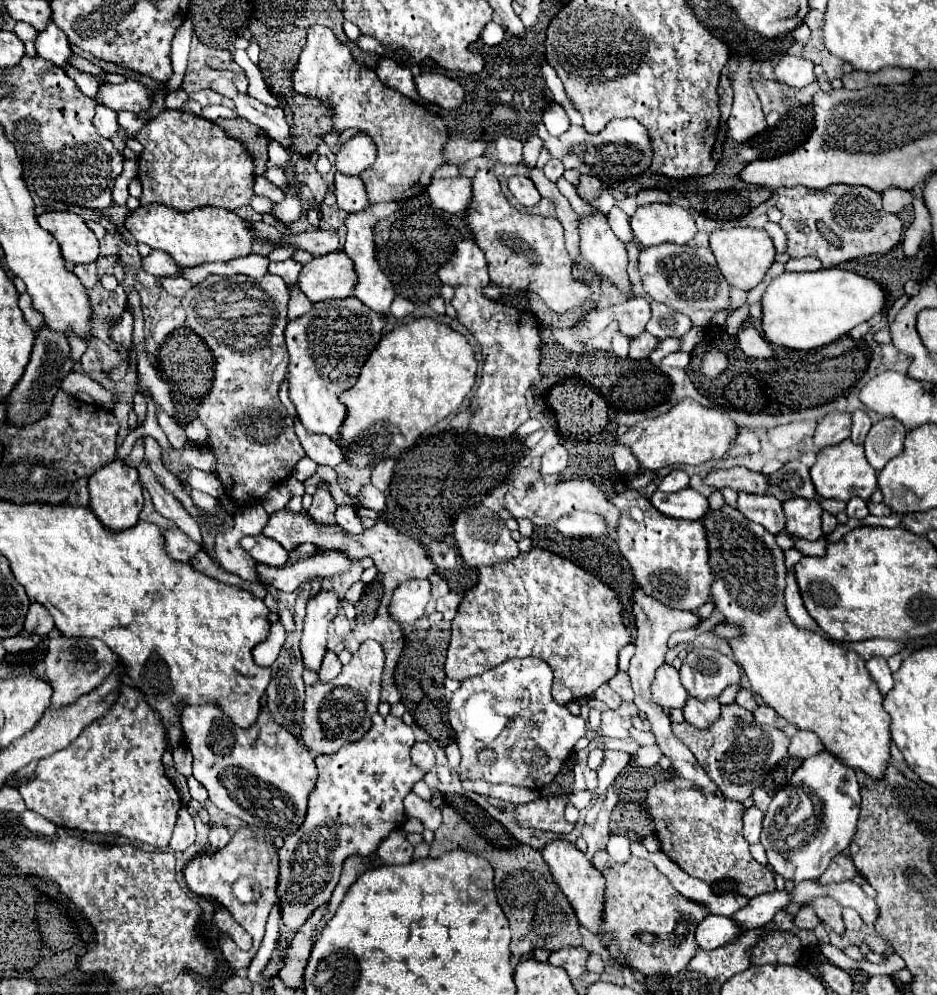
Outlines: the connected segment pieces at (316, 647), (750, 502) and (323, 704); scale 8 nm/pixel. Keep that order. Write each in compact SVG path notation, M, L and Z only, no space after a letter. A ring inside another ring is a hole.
M321 590L307 602L307 616L303 620L301 654L305 668L319 672L327 652L327 626L339 612L339 596L333 590Z
M739 494L739 512L745 518L761 524L773 536L785 530L783 506L777 498L771 498L771 494Z
M367 640L353 652L351 660L343 666L341 674L323 684L305 686L305 716L303 716L303 744L315 754L335 754L347 742L359 740L371 726L371 716L379 706L381 674L385 654L379 642Z

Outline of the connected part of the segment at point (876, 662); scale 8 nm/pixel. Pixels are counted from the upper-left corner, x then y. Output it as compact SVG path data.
M871 658L867 662L867 670L869 670L871 680L879 686L879 692L885 696L893 688L893 676L887 666L887 660L885 658Z

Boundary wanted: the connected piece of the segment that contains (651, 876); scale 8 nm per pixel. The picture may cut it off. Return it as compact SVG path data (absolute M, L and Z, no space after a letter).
M599 850L593 856L593 866L605 876L607 880L607 902L605 902L605 922L603 928L607 932L605 938L601 938L603 944L609 944L611 940L621 942L621 950L627 954L627 966L637 968L643 974L669 974L675 976L679 974L689 960L695 956L695 926L707 916L707 910L687 898L683 898L671 884L669 880L647 860L641 858L631 858L625 864L619 864L609 858L605 850Z

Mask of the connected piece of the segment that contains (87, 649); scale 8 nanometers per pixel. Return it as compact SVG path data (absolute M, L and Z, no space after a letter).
M67 636L51 638L49 648L47 648L47 656L45 656L45 676L49 678L49 682L53 686L53 696L51 696L49 708L61 710L65 706L71 706L83 694L97 688L105 680L105 676L113 672L115 666L119 666L119 660L101 640L67 638Z

